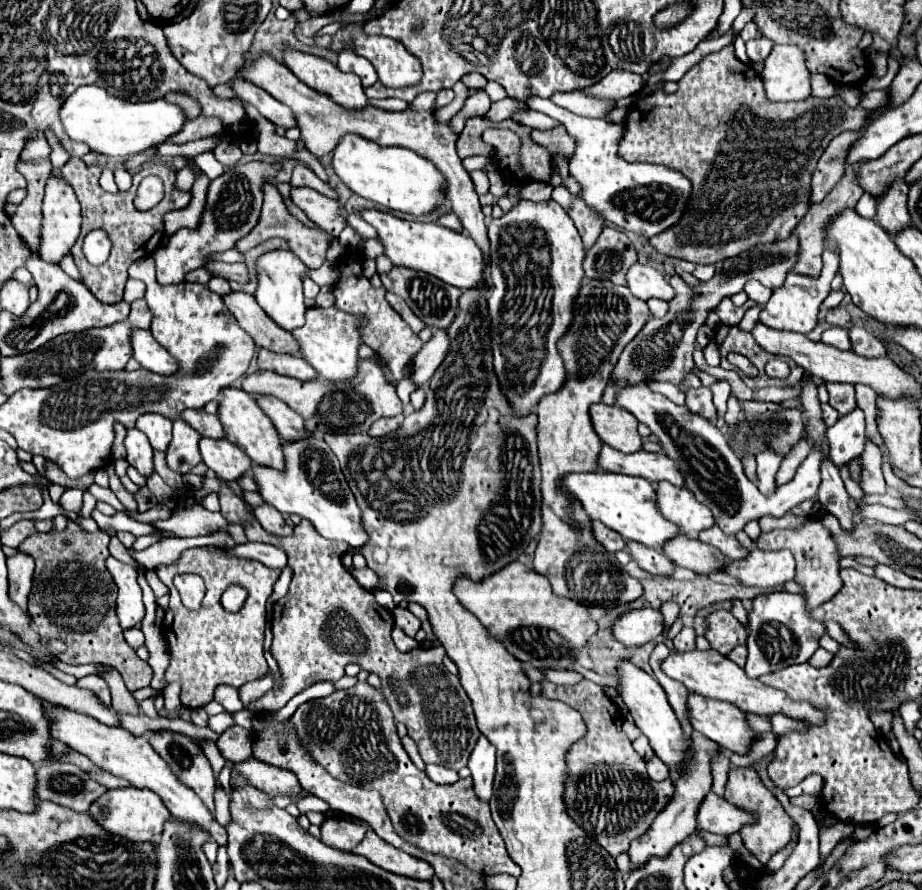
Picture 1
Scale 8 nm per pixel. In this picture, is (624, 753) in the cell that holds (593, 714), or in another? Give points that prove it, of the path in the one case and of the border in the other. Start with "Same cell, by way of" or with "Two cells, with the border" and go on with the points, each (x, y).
Same cell, by way of (607, 735)

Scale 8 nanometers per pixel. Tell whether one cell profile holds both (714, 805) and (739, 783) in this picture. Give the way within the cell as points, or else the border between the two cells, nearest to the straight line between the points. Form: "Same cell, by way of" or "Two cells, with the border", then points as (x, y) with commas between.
Two cells, with the border (723, 796), (733, 806), (742, 807), (744, 810), (755, 814), (757, 822), (744, 826), (739, 833)

